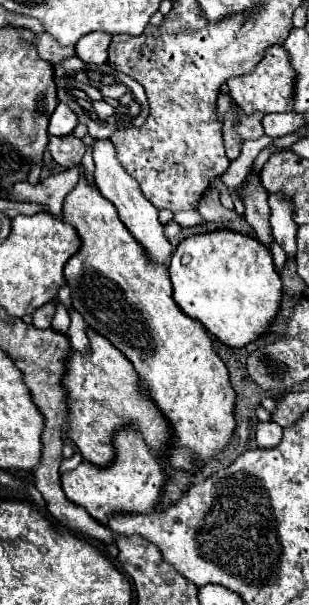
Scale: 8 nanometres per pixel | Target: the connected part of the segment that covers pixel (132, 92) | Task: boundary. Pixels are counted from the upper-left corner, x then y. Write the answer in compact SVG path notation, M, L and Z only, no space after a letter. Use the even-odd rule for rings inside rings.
M76 55L66 57L64 63L66 65L58 67L56 73L54 73L56 85L60 89L60 99L64 101L66 95L68 95L70 109L74 109L74 113L82 111L82 125L88 127L88 135L90 137L94 137L94 139L108 139L116 129L142 127L144 125L146 117L150 115L150 107L148 107L146 93L144 93L144 89L140 87L138 81L134 81L132 77L128 77L124 73L118 73L108 63L106 65L90 65L90 63L84 63ZM64 89L66 89L66 95L64 95ZM96 95L100 95L100 97L96 97ZM94 99L106 101L106 103L110 103L114 107L114 115L112 115L114 117L114 125L108 125L106 123L108 119L100 119L98 117L98 113L94 111L94 105L92 105Z

